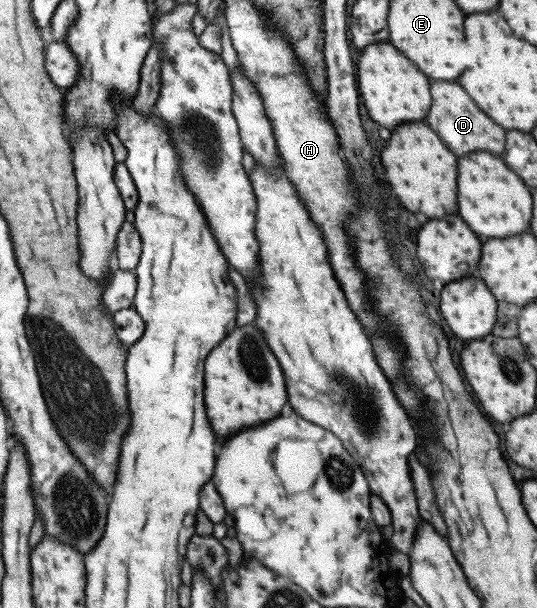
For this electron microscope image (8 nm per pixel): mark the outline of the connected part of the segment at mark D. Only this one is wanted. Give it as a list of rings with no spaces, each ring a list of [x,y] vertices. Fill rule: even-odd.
[[[429,81],[428,85],[430,106],[423,121],[437,133],[437,137],[440,137],[455,157],[467,155],[471,151],[485,150],[495,155],[502,153],[505,130],[495,125],[455,81]]]

